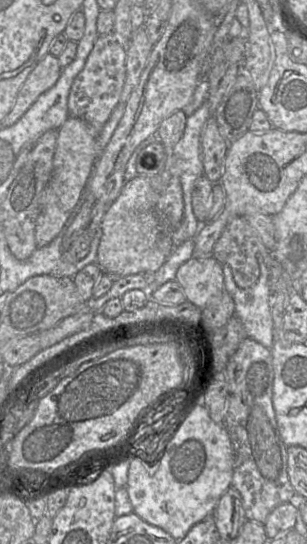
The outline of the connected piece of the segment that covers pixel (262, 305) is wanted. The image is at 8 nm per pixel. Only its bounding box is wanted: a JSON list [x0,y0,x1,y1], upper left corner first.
[221,253,274,349]

